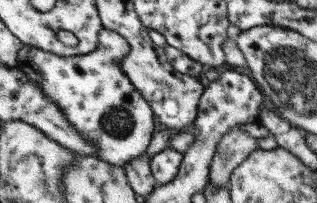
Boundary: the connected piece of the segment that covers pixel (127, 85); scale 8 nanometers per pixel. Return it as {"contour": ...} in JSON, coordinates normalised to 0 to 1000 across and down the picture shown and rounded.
{"contour":[[[322,138],[309,172],[309,222],[293,256],[265,271],[186,276],[174,261],[110,236],[98,222],[73,222],[57,256],[57,335],[85,365],[91,394],[104,394],[132,463],[167,502],[186,537],[205,552],[218,611],[281,700],[300,709],[300,768],[344,808],[385,823],[413,778],[457,754],[486,655],[498,635],[495,581],[476,547],[470,512],[445,478],[445,463],[394,374],[394,355],[375,335],[375,300],[401,276],[410,227],[388,177]]]}

